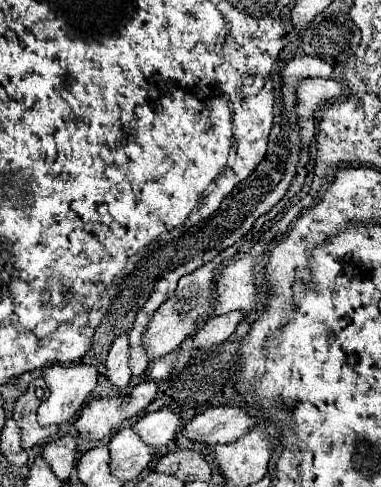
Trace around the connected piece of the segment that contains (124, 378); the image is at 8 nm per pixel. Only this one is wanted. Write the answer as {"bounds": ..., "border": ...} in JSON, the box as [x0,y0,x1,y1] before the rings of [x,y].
{"bounds":[106,333,132,387],"border":[[[122,333],[114,339],[108,361],[106,361],[106,375],[108,379],[118,387],[126,387],[132,379],[132,369],[130,369],[130,345],[128,345],[128,333]]]}

